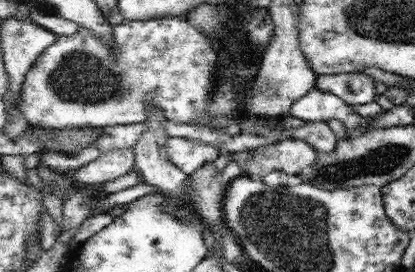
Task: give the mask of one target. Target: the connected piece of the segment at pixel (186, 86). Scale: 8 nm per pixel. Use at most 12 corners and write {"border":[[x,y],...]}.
{"border":[[187,18],[82,30],[36,58],[29,123],[200,116],[216,51]]}

